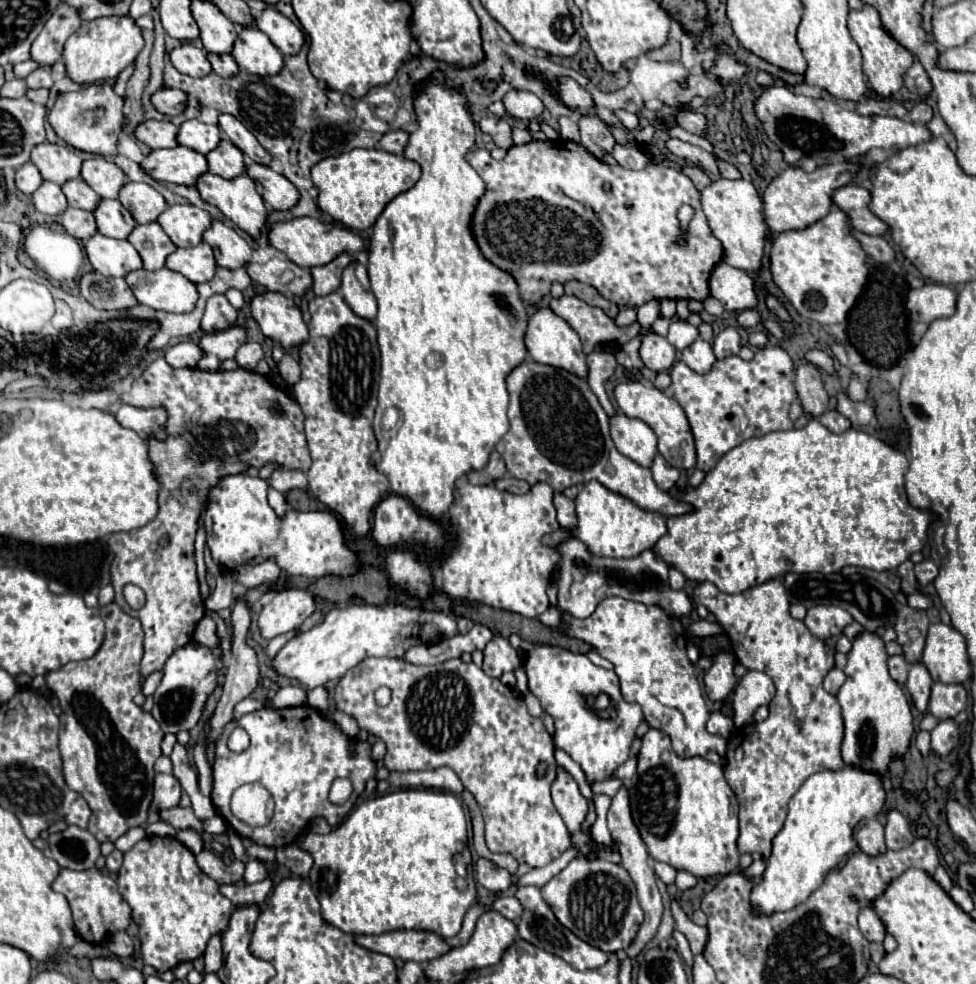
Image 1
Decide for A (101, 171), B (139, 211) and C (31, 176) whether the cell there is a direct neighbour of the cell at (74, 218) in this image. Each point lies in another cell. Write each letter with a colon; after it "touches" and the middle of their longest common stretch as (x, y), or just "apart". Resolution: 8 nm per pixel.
A: apart
B: apart
C: apart

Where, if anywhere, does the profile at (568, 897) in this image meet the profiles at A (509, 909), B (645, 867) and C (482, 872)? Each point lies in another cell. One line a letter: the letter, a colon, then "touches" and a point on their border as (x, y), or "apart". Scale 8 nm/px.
A: apart
B: touches (638, 902)
C: apart

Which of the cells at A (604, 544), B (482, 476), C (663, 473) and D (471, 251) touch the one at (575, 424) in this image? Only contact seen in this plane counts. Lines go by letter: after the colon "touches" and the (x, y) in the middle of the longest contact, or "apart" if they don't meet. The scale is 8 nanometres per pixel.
A: touches (624, 496)
B: touches (502, 459)
C: touches (656, 483)
D: touches (508, 403)

